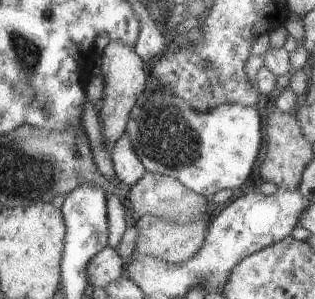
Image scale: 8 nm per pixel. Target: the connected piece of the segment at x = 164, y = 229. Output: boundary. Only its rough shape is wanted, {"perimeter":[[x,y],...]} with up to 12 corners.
{"perimeter":[[150,214],[135,226],[131,257],[171,264],[193,258],[208,229],[203,217],[178,226]]}

